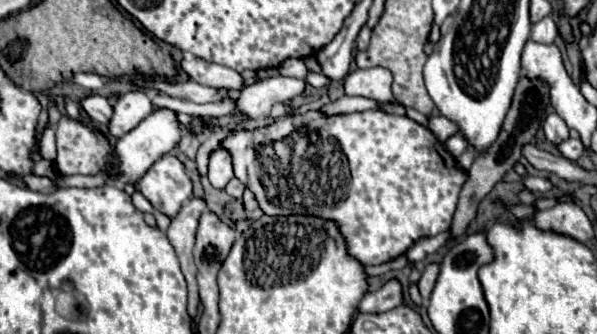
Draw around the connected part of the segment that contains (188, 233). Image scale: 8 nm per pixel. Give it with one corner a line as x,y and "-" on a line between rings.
191,198
183,204
183,208
179,210
179,214
171,220
169,230
167,230
167,238
171,242
171,246
175,248
175,254
179,258
181,264
181,272
187,280
187,288
189,288
189,314
191,318
197,316
197,306
199,306
199,294
197,294
197,268
193,262
193,244
195,244
195,230
197,230
197,222
199,216
205,210
205,200
199,198

